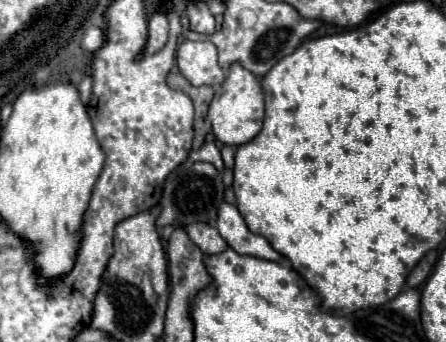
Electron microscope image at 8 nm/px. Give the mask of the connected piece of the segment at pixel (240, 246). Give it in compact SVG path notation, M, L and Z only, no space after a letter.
M222 203L218 209L218 233L240 255L254 255L260 259L282 261L282 255L274 251L272 245L262 235L254 235L246 227L242 215L230 203Z

